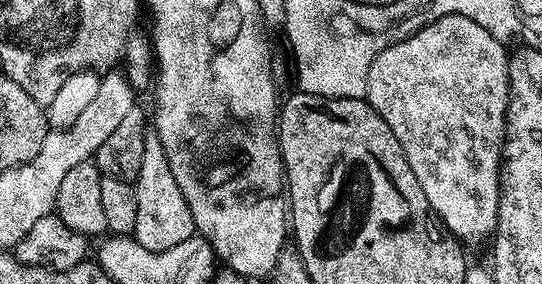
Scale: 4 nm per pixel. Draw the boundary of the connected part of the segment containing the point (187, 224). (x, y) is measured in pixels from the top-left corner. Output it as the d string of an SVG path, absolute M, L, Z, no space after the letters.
M153 131L148 132L145 139L141 171L133 184L137 195L137 227L133 236L137 243L141 243L141 247L145 247L151 253L160 253L169 251L169 247L177 247L177 243L185 243L185 239L196 236L189 203L185 203L185 195L181 195L177 179L173 179L169 159L165 159L165 147Z

